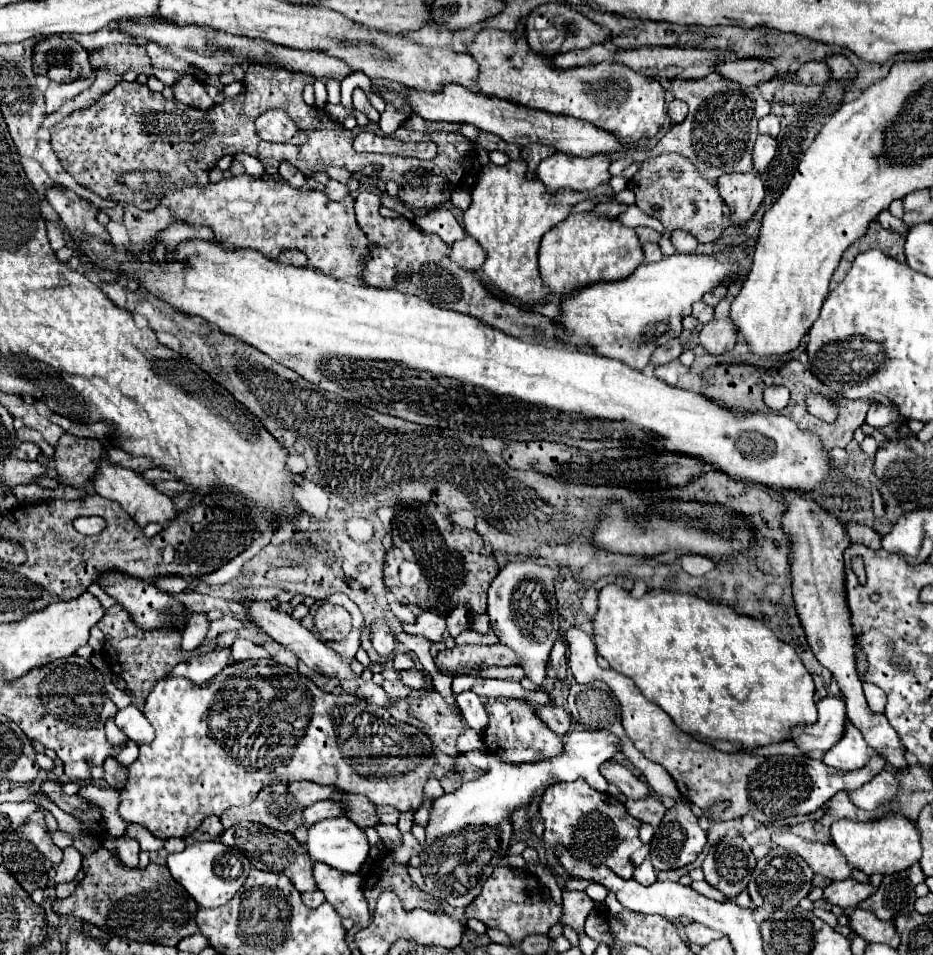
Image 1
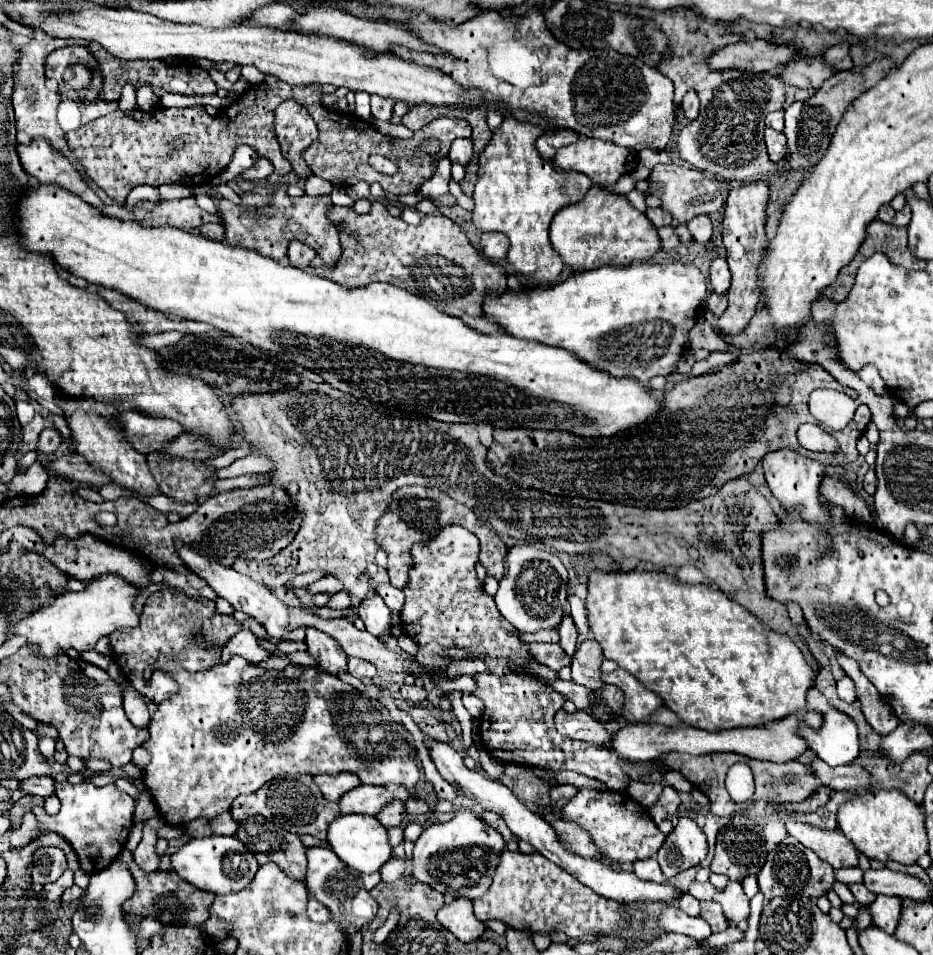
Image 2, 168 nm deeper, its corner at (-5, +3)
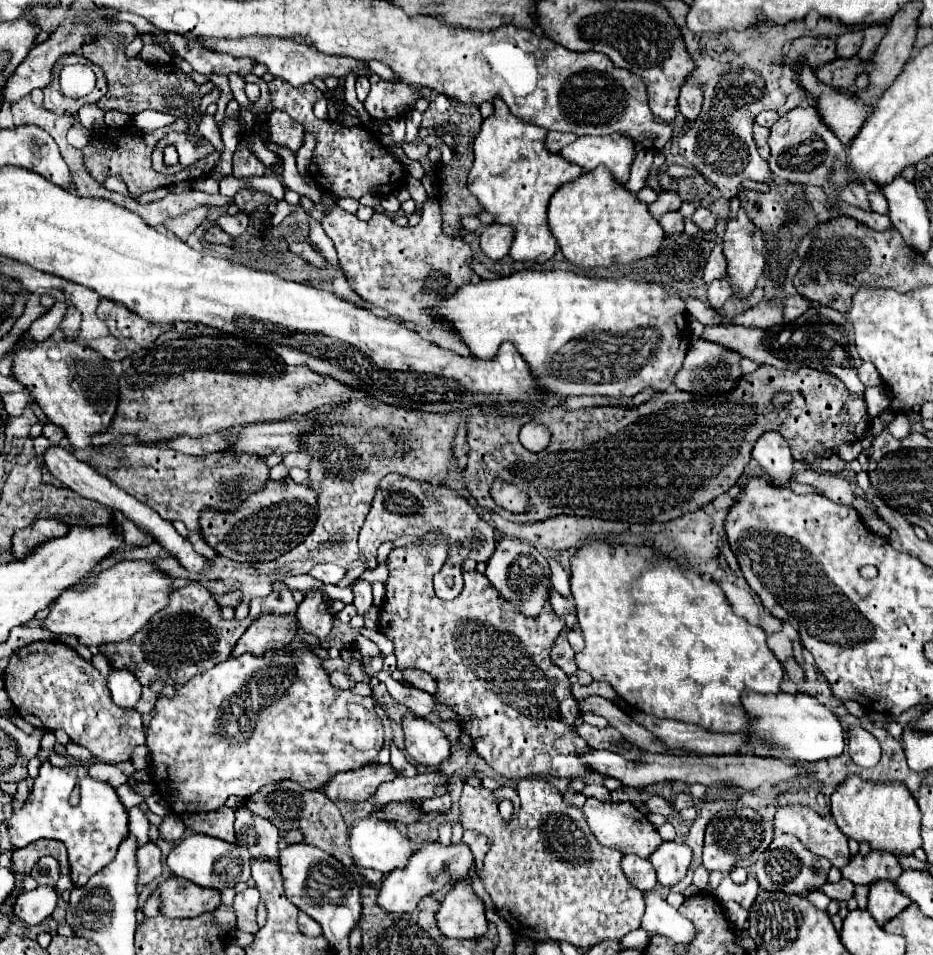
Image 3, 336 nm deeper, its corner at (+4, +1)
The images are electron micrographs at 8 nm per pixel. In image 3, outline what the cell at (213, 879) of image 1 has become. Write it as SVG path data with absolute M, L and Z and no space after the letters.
M190 834L188 838L180 840L168 854L166 862L172 874L186 878L202 888L234 888L238 882L246 882L250 878L250 854L246 848L204 834Z

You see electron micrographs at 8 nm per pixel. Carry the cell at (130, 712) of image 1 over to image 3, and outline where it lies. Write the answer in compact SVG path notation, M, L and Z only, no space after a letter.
M112 670L108 676L108 688L112 694L112 700L120 708L136 708L140 700L142 686L128 670Z

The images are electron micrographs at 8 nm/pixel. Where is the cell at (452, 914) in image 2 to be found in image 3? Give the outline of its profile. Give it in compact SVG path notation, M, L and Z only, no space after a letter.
M470 876L456 884L440 904L438 928L448 938L480 938L486 932L484 904L472 890Z

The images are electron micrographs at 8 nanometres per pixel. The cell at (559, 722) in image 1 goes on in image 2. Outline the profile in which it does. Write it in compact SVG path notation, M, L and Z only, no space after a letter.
M565 710L557 712L555 716L555 726L557 730L573 740L585 740L591 744L609 744L613 740L613 732L609 732L605 728L605 724L597 722L593 716L589 716L587 712L575 712L569 714Z

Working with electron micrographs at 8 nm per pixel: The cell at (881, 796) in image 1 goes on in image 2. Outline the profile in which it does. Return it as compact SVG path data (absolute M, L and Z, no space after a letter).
M813 758L807 762L807 766L821 778L823 786L829 786L833 790L853 790L855 794L865 794L869 790L869 772L865 772L857 762L847 766L827 766L821 758Z

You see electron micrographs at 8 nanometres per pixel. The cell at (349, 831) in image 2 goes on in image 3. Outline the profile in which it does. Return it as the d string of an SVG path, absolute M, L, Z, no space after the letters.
M376 816L354 820L354 824L348 828L348 846L350 846L354 866L372 868L380 872L392 872L396 868L404 868L404 864L408 862L408 856L414 852L412 842L406 836L402 836L394 828L394 824L386 824Z

